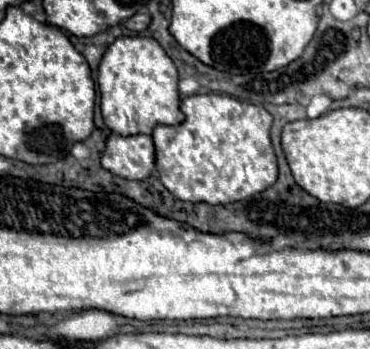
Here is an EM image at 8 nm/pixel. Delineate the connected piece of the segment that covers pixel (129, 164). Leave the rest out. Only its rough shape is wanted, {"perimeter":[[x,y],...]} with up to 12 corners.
{"perimeter":[[151,136],[107,138],[101,166],[125,180],[151,174]]}

